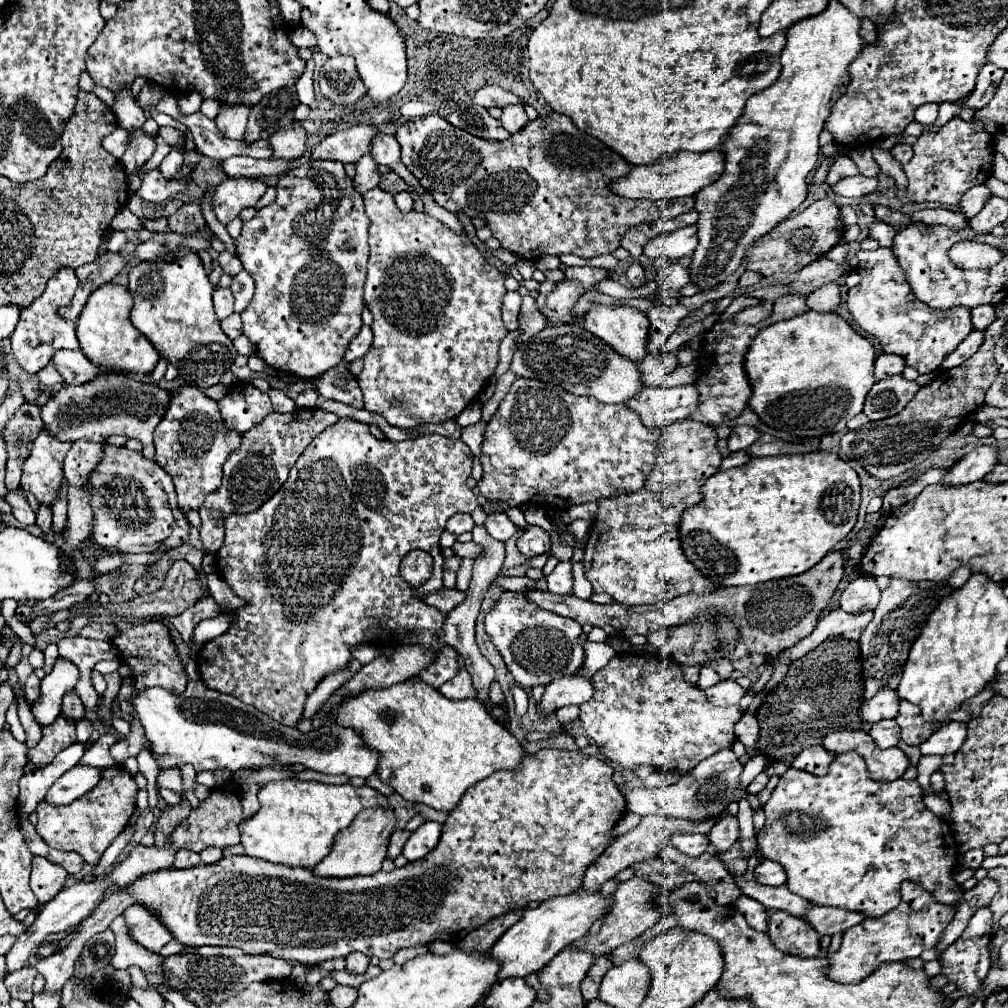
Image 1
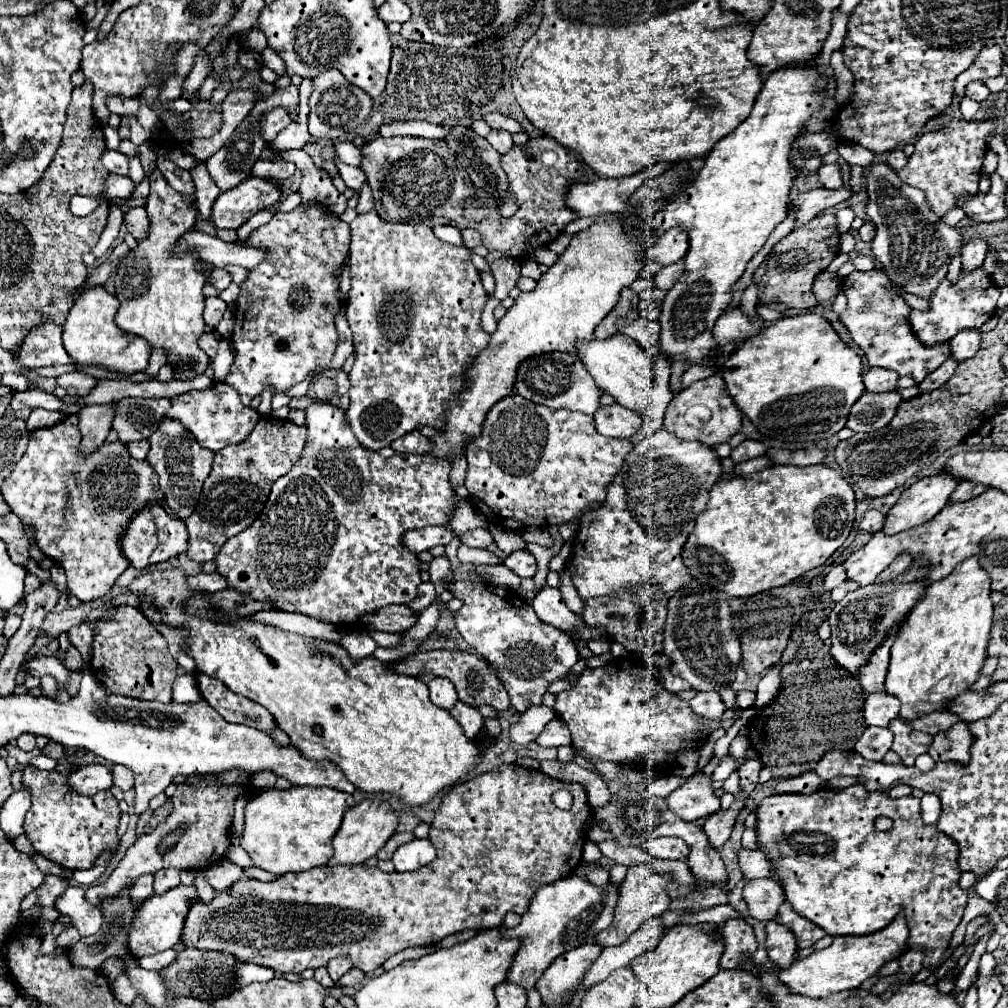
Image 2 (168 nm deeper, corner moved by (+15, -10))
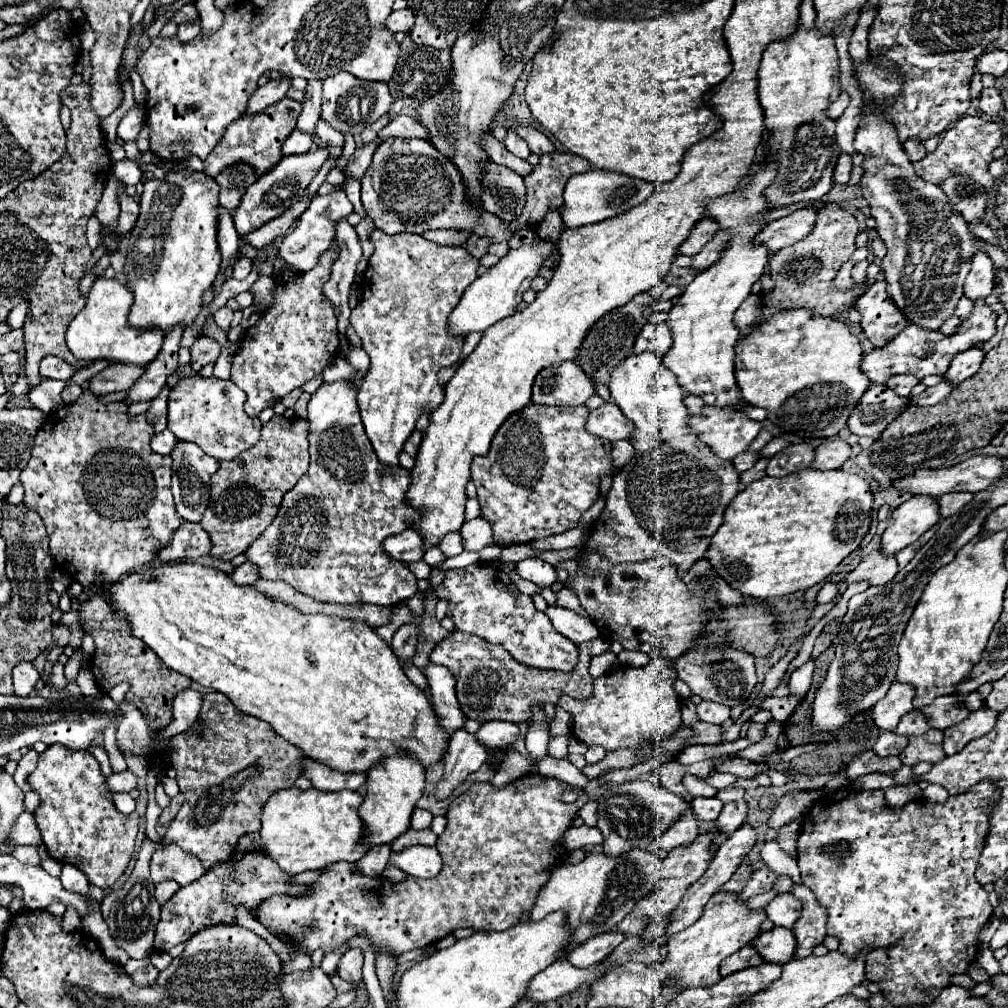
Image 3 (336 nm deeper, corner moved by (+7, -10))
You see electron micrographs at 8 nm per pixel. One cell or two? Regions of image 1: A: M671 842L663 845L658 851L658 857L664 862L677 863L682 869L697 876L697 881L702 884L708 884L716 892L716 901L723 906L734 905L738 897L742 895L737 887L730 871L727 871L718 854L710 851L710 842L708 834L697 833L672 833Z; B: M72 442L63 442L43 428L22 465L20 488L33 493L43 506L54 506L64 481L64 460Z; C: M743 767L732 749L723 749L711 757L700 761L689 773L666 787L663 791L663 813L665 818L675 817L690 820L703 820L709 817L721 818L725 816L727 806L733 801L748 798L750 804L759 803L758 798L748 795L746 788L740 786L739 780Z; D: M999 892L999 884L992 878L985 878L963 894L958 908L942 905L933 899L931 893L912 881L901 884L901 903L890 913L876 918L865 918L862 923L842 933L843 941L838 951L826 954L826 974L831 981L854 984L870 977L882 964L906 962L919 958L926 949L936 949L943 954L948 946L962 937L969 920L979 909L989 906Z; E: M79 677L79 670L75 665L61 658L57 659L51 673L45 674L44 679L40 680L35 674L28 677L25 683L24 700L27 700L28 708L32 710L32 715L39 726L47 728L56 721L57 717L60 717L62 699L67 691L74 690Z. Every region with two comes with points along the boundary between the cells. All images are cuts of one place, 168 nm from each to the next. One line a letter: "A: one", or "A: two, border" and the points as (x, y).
A: two, border (671, 841), (676, 848), (689, 856), (697, 856), (705, 851), (709, 851)
B: one
C: one
D: two, border (956, 908), (955, 913), (934, 945), (935, 947)
E: two, border (40, 680), (40, 693), (37, 702), (31, 709)

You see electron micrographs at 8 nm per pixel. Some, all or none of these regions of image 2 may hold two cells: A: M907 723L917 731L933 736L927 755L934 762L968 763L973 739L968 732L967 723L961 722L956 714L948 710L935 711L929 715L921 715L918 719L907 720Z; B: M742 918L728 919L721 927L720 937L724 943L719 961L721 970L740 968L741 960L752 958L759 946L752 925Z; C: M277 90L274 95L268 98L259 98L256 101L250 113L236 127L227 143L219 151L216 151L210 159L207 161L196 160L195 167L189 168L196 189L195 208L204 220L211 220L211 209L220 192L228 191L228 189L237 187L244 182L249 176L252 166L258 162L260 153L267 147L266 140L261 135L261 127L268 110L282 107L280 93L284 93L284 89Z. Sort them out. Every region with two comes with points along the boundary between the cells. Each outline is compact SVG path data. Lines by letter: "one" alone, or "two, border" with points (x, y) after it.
A: two, border (960, 722), (956, 722), (943, 732), (938, 732), (933, 736)
B: one
C: two, border (205, 161), (208, 174), (220, 191)

